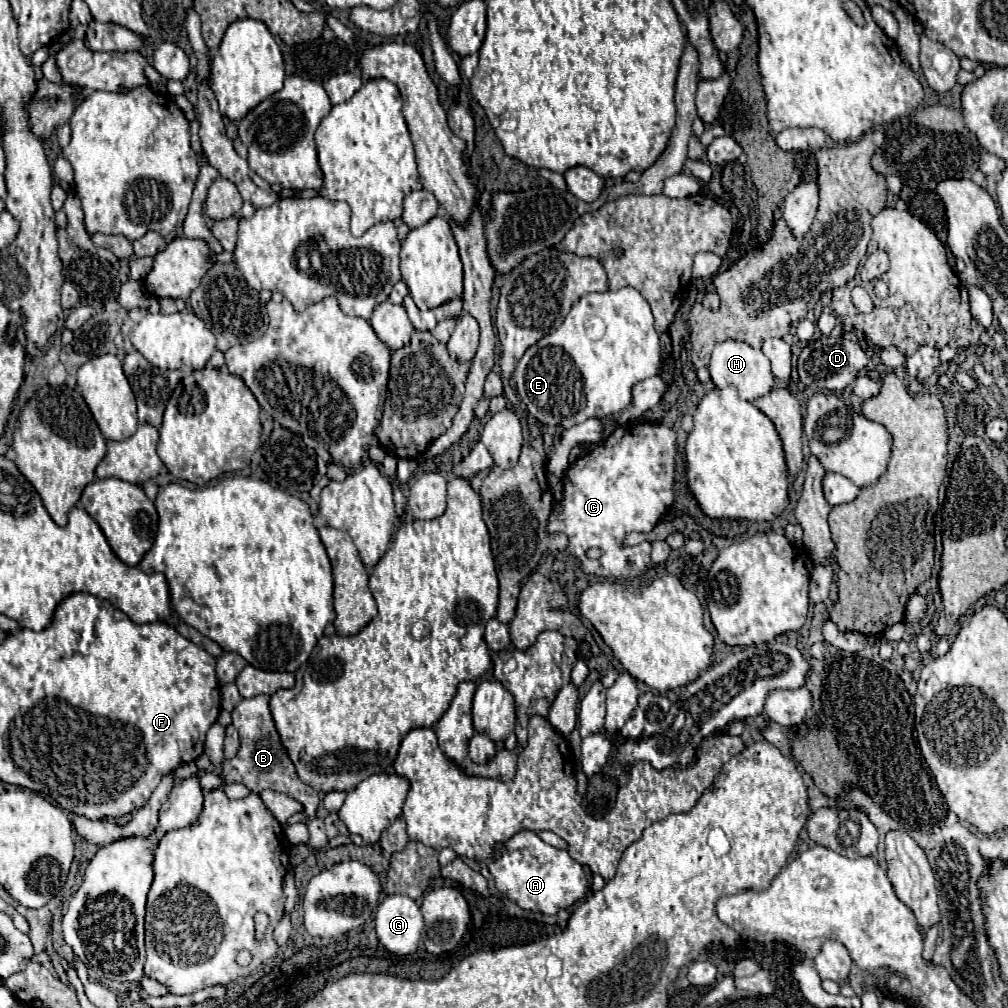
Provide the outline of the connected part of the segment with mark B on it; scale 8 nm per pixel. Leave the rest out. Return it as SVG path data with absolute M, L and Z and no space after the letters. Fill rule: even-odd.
M256 695L252 699L242 699L242 703L236 705L236 709L232 711L232 725L240 733L240 749L234 759L222 761L222 779L226 785L244 783L248 789L256 793L262 793L264 789L286 793L304 805L302 819L308 819L316 813L316 807L320 803L318 793L310 785L300 781L300 777L296 775L296 767L288 757L286 749L282 747L274 719L270 715L268 701L270 701L268 695Z

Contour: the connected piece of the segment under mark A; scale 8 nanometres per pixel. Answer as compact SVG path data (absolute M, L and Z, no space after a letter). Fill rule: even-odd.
M522 829L512 839L508 839L498 857L488 859L488 871L494 879L494 889L514 901L526 911L540 911L546 915L556 915L560 909L572 907L576 901L584 899L588 891L588 879L578 861L574 861L568 851L560 851L544 843L534 831Z

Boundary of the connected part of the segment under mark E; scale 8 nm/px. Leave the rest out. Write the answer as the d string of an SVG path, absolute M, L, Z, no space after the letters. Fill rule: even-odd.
M622 287L620 291L588 293L582 297L556 331L548 333L524 353L516 365L514 381L518 397L526 403L530 417L544 425L560 425L566 429L568 425L576 425L590 417L602 419L626 409L632 403L632 387L638 381L656 375L660 363L662 347L654 329L650 305L634 287Z

